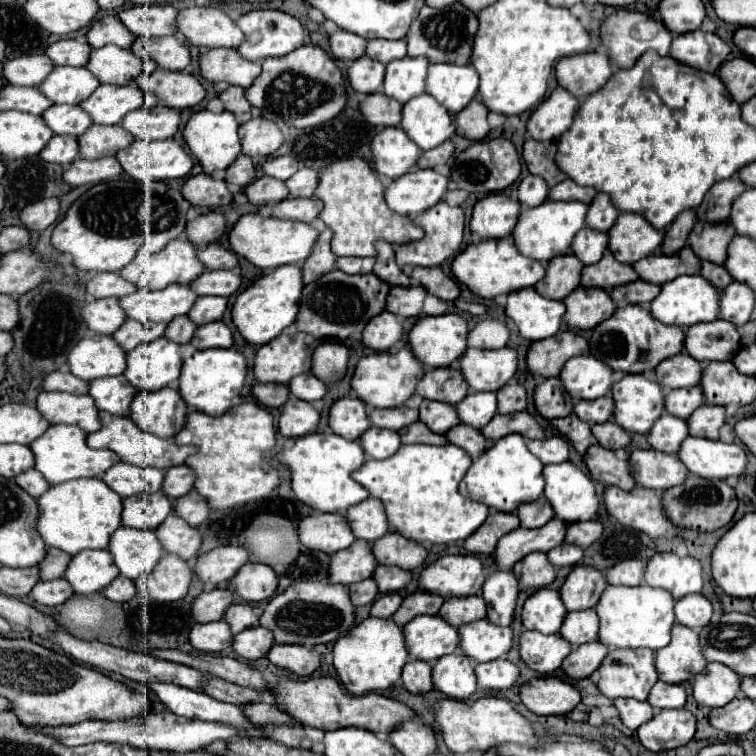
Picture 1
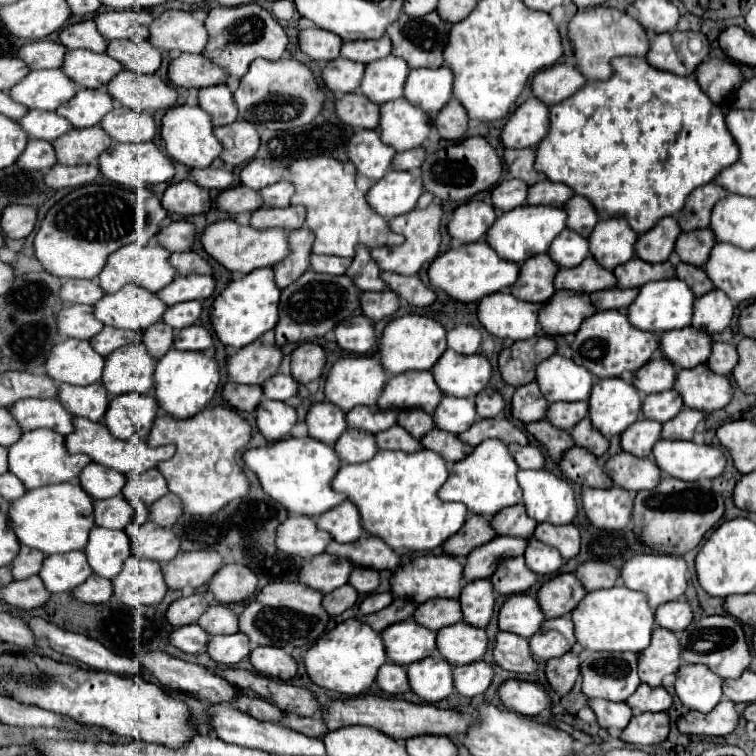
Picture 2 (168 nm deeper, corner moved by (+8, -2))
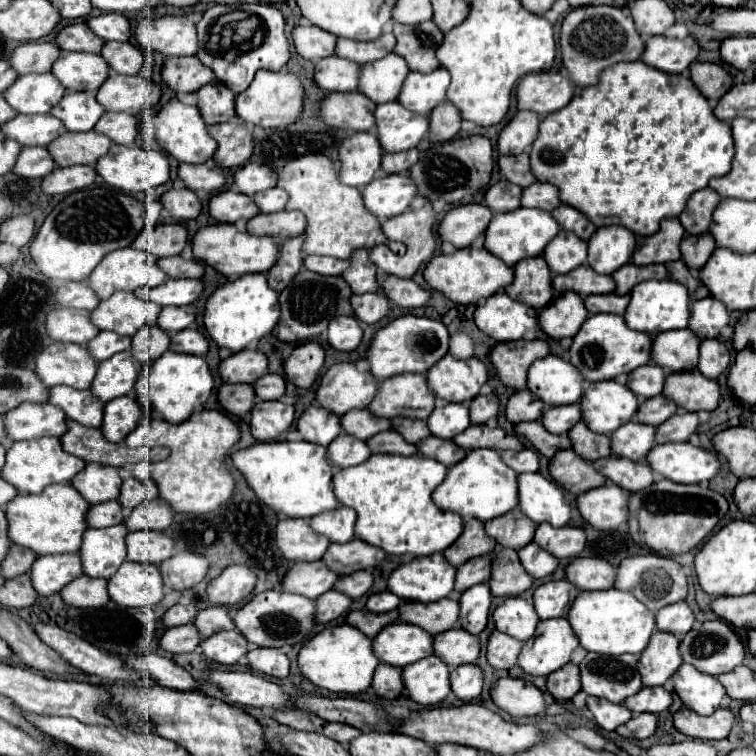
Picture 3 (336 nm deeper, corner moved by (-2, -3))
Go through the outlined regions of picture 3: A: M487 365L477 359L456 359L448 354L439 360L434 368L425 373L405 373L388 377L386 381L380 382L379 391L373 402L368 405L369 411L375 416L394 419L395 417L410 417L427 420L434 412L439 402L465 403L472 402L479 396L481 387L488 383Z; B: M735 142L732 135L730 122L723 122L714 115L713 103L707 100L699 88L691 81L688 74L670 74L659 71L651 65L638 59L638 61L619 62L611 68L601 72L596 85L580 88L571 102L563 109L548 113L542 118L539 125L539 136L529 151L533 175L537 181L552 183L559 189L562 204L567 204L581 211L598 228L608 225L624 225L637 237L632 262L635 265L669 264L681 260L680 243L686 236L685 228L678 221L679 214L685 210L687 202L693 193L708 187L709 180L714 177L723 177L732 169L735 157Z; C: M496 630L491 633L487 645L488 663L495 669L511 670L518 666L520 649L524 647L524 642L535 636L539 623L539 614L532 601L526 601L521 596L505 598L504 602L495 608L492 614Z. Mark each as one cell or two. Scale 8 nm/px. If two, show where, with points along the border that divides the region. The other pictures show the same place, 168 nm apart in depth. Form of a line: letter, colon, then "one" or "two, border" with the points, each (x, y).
A: two, border (427, 374), (426, 383), (434, 393), (437, 401)
B: two, border (677, 218), (668, 217), (659, 224), (658, 229), (654, 233), (637, 237)
C: two, border (496, 630), (506, 632), (524, 641)

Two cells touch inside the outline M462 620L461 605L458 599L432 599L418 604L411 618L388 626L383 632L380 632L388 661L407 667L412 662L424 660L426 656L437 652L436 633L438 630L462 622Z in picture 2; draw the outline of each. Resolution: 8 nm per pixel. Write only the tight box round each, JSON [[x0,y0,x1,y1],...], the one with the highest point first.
[[411,599,462,633],[380,618,436,667]]

